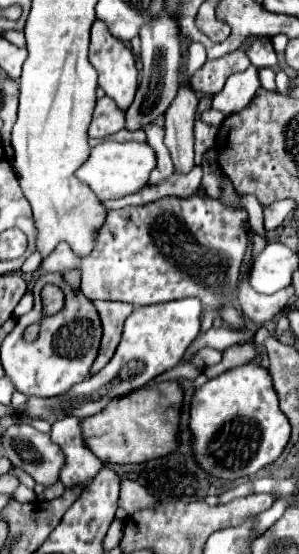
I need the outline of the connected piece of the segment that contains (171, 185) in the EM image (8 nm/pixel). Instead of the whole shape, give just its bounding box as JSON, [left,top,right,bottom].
[104,165,202,210]

